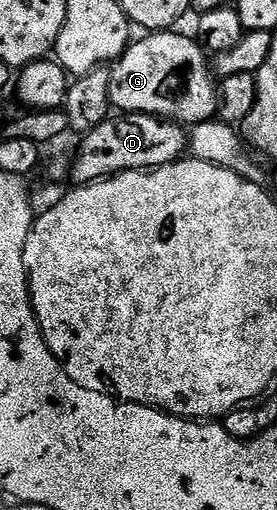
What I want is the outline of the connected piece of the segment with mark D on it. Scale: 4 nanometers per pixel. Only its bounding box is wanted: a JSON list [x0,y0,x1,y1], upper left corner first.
[68,114,188,187]

